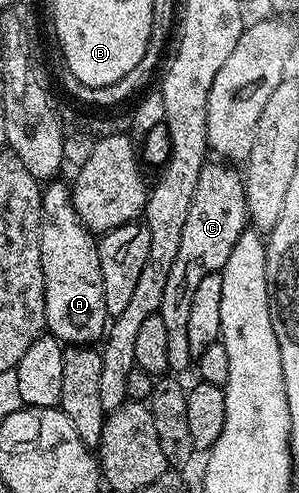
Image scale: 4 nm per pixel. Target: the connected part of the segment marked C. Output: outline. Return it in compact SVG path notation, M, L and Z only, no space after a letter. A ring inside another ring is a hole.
M217 159L206 160L205 166L199 171L199 183L195 183L191 211L187 211L183 239L179 239L179 255L175 255L175 263L171 263L171 275L167 275L167 287L163 291L161 304L161 318L167 327L167 363L174 374L181 375L195 361L191 347L187 347L191 295L195 295L195 287L199 287L199 279L203 279L203 275L220 273L231 255L231 247L239 243L239 235L245 233L249 224L242 170Z

